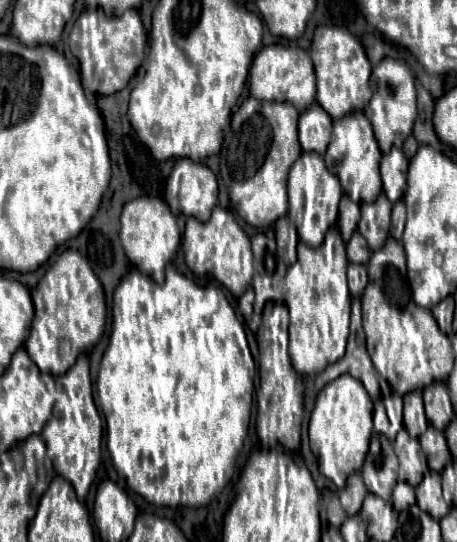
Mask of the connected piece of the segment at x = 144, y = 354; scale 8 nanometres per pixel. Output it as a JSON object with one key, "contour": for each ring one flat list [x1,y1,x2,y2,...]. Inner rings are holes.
{"contour":[[174,266,166,268,166,282,156,284,144,274,138,274,138,270,126,274,118,288,114,290,114,304,112,304,112,332,110,332,110,344,102,356,100,368,96,380,97,406,102,409,106,430,108,430,108,440,106,446,112,462,118,470,118,474,126,480,128,488,132,488,136,494,146,498,148,502,156,506,208,506,228,484,235,472,235,462,244,438,248,434,248,424,250,424,251,409,253,405,254,378,257,373,257,363,251,354,245,327,237,319,232,306,228,304,222,288,216,284,196,284,194,280,186,278,180,274],[152,344,170,344,170,348,152,348]]}

